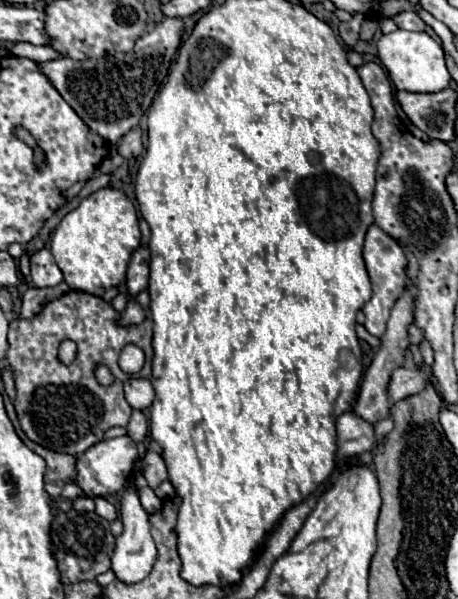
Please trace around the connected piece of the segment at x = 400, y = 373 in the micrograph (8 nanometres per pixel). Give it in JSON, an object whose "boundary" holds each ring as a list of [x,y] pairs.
{"boundary":[[[396,368],[390,376],[390,382],[388,382],[388,398],[392,402],[398,402],[398,400],[404,400],[412,394],[418,394],[424,390],[424,384],[426,382],[432,382],[436,384],[434,376],[430,370],[414,370],[414,368]]]}

